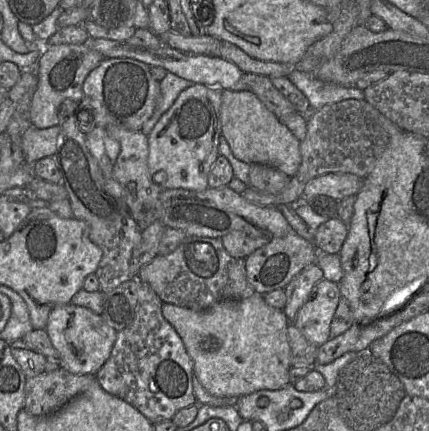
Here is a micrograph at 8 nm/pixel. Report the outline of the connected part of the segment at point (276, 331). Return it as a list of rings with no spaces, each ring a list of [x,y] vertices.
[[[254,292],[248,298],[222,300],[203,310],[163,303],[162,314],[180,336],[193,362],[194,375],[211,395],[240,397],[263,389],[278,390],[290,383],[291,349],[287,335],[290,321],[283,310],[269,306],[263,294]]]

